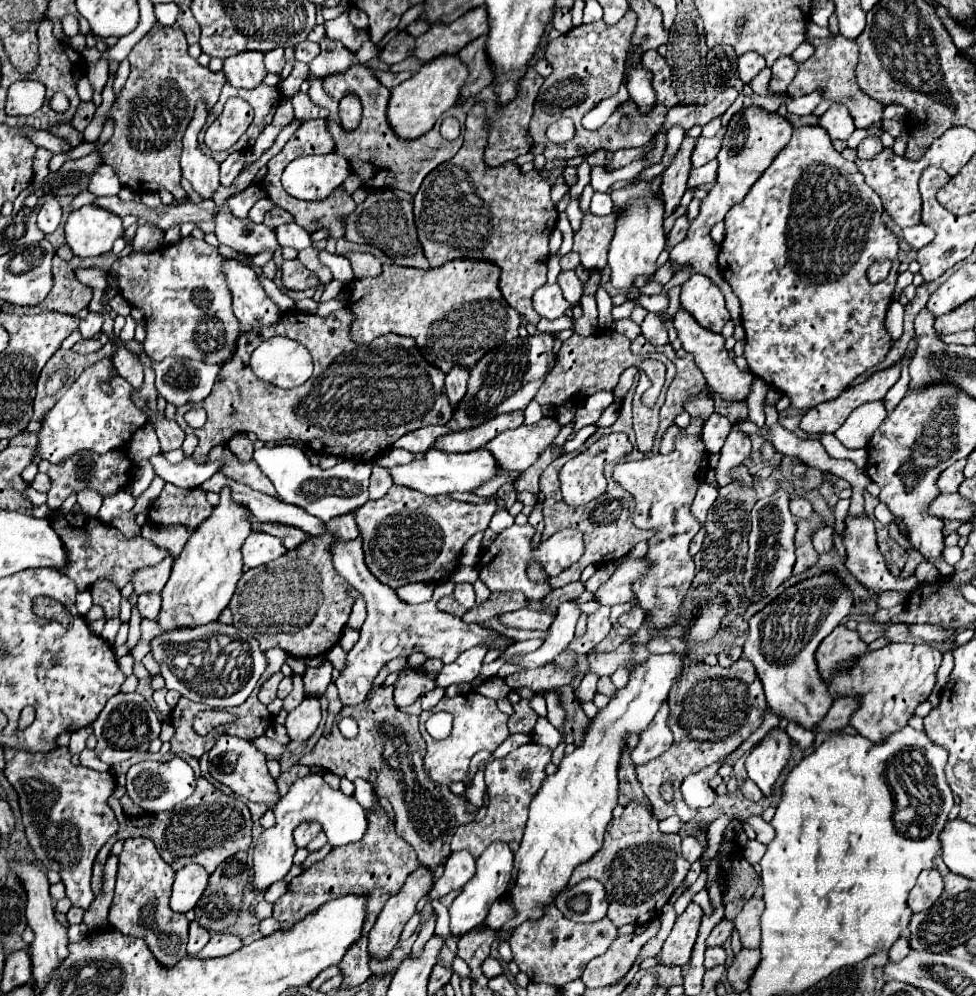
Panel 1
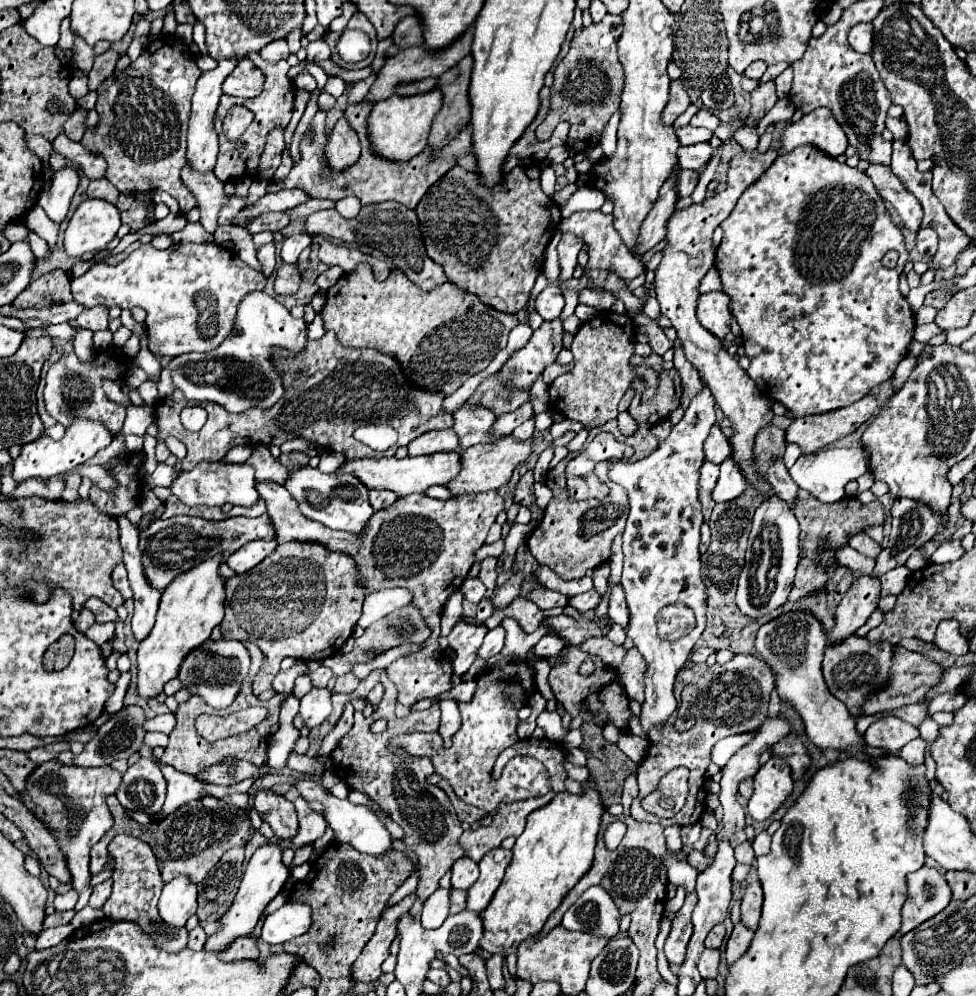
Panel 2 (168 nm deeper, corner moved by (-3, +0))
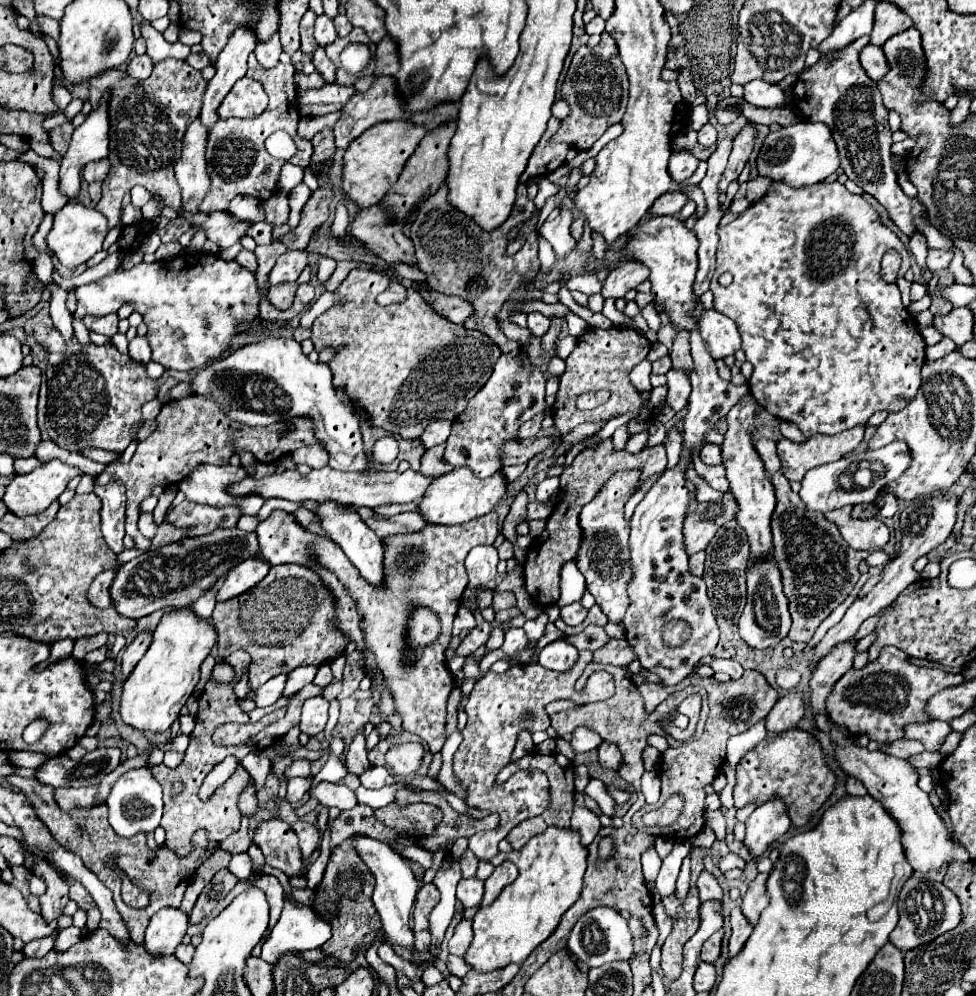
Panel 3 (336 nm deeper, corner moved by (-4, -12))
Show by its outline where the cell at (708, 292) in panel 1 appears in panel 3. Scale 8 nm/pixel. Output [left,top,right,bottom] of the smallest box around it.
[699,309,741,359]

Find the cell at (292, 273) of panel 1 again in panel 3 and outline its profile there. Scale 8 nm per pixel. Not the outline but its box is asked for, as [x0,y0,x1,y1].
[269,283,297,309]

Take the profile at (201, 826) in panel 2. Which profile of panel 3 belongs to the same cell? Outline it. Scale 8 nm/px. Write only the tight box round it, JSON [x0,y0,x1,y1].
[7,777,207,945]

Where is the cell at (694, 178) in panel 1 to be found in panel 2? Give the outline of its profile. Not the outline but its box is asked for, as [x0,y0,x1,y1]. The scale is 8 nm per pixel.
[678,169,698,197]

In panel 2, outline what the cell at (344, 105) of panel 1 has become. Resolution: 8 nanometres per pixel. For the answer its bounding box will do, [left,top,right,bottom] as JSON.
[326,115,360,171]

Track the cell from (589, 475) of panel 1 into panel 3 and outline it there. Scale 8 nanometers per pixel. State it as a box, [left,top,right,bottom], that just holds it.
[575,469,641,623]

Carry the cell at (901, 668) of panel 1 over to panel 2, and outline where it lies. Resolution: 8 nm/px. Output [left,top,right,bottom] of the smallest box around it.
[864,715,918,751]

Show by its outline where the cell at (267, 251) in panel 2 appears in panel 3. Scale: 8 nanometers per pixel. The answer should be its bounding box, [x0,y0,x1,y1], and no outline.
[235,249,257,271]

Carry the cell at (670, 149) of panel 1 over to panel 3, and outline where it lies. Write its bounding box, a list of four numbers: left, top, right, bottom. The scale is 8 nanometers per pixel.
[689,105,709,131]

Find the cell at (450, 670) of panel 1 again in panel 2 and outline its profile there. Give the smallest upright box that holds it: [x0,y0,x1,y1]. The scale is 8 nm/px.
[476,625,506,661]

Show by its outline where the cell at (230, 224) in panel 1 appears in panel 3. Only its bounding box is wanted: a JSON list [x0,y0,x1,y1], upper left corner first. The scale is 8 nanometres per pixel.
[175,119,209,213]

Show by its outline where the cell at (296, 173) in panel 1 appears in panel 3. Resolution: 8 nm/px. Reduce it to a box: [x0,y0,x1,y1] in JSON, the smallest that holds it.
[197,211,251,249]

